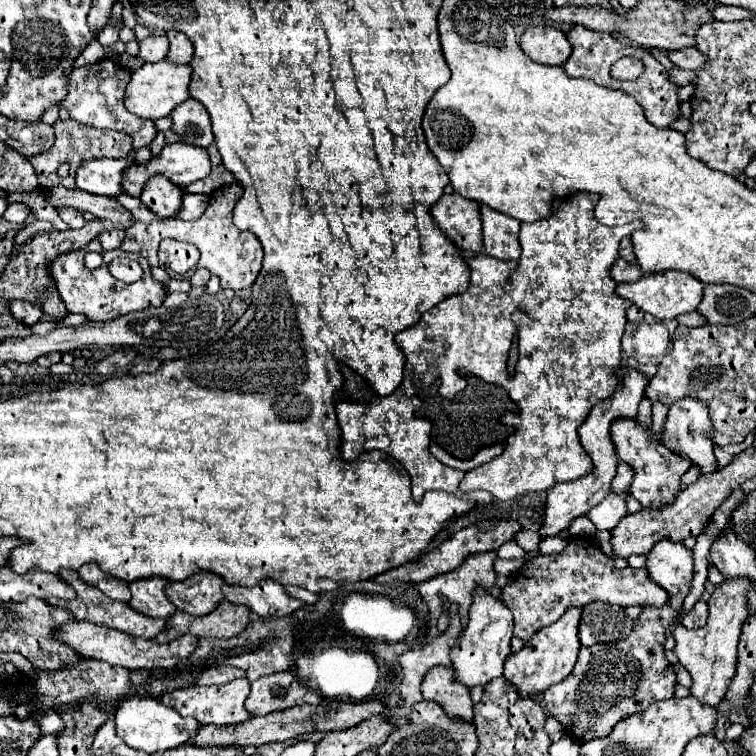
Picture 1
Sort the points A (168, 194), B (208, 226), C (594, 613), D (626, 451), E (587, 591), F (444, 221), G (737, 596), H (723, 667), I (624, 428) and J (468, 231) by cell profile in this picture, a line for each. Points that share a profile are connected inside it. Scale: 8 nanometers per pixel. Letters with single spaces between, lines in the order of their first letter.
A
B
C
D I
E
F J
G H

